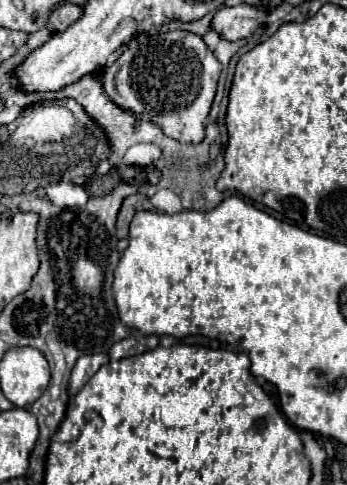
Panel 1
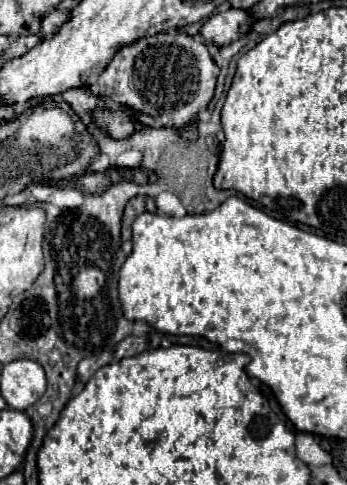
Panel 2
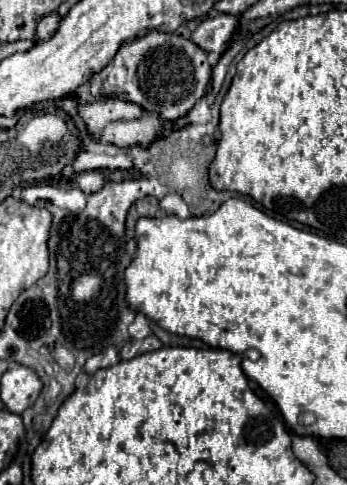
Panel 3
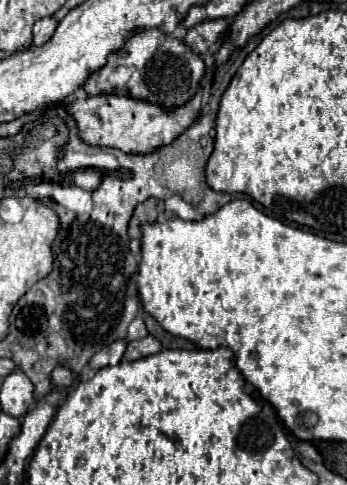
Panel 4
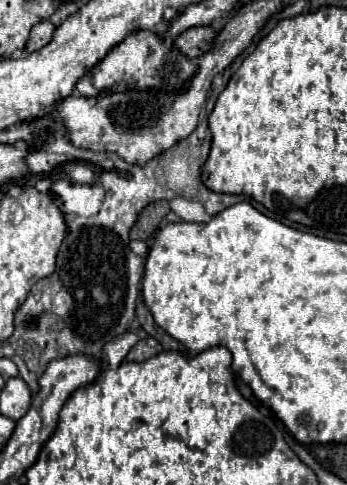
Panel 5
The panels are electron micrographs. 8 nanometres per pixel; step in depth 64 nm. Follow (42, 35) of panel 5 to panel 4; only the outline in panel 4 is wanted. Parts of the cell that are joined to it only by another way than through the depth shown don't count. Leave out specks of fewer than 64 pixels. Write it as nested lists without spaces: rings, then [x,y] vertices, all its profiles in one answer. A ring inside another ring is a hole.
[[[48,16],[48,18],[42,18],[42,20],[38,20],[34,24],[34,42],[32,42],[34,46],[40,46],[40,44],[44,44],[44,42],[48,42],[52,38],[52,34],[54,34],[54,30],[58,26],[54,22],[58,22],[58,20],[54,16]]]

